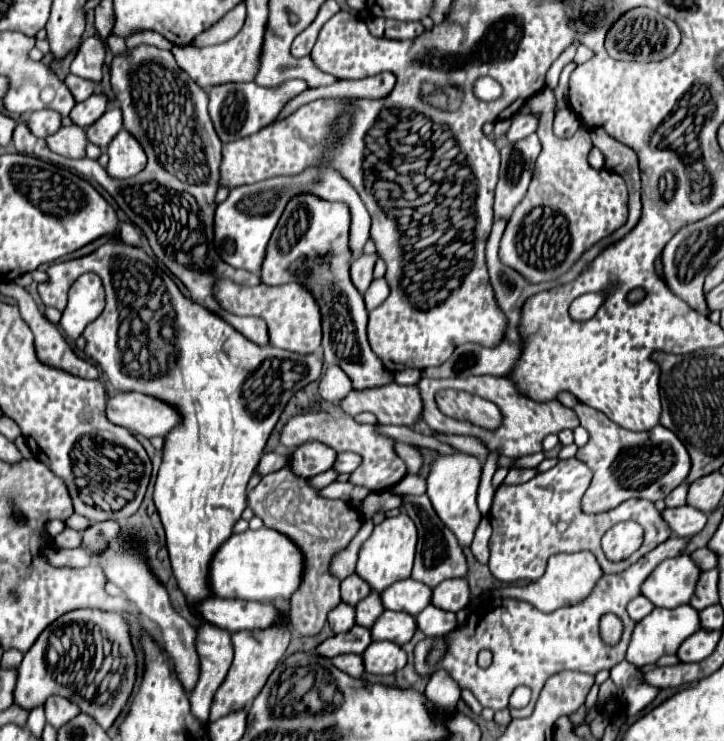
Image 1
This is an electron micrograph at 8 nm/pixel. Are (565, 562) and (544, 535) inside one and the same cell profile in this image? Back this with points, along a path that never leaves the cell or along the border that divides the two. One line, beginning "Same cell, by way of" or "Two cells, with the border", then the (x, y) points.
Two cells, with the border (504, 585), (534, 582), (541, 579), (542, 575), (546, 572), (548, 561), (554, 555), (560, 553), (589, 551), (596, 556), (603, 574)

